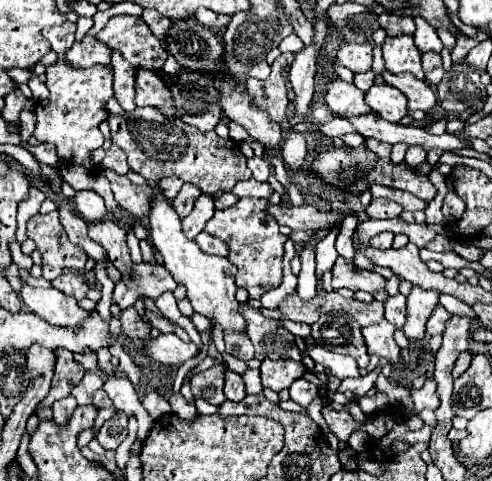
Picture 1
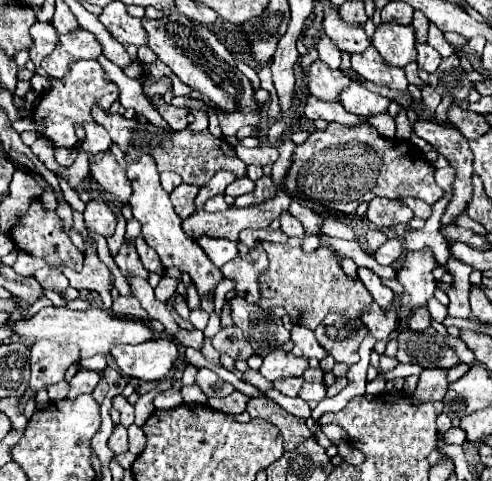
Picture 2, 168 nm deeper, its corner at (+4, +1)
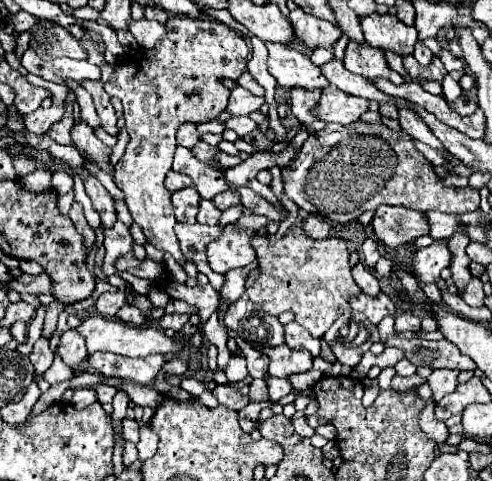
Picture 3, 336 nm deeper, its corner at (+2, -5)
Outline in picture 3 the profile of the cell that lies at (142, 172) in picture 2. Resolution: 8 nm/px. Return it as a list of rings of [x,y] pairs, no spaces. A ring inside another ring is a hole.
[[[173,16],[169,18],[167,34],[161,38],[159,46],[151,52],[147,50],[137,50],[131,56],[131,64],[121,64],[115,68],[113,76],[105,82],[105,92],[111,96],[117,96],[123,102],[123,116],[125,116],[125,128],[129,132],[129,144],[123,154],[123,158],[117,162],[115,168],[115,184],[123,190],[125,194],[125,204],[135,220],[135,224],[141,226],[143,234],[147,236],[147,242],[159,248],[161,252],[171,254],[179,264],[185,262],[183,252],[179,248],[179,242],[175,238],[175,214],[171,206],[171,192],[163,186],[163,180],[167,172],[171,170],[173,162],[173,152],[175,152],[175,130],[183,122],[207,122],[213,120],[219,112],[225,110],[229,92],[225,86],[219,84],[219,78],[233,78],[237,80],[247,68],[249,60],[249,46],[245,38],[231,30],[229,26],[221,24],[219,20],[213,18],[187,18],[187,16]]]

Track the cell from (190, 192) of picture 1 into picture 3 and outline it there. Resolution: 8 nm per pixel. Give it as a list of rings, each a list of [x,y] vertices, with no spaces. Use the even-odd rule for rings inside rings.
[[[195,186],[183,188],[173,192],[171,196],[173,200],[173,208],[175,208],[175,218],[177,222],[185,222],[185,224],[195,224],[197,218],[197,208],[199,208],[199,192],[195,190]]]

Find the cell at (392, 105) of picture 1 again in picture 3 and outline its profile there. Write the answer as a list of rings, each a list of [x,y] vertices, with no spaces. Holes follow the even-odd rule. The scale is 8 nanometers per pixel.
[[[327,86],[321,94],[321,100],[317,106],[317,116],[323,122],[351,124],[351,122],[357,122],[367,110],[369,110],[367,100],[341,92],[335,86]]]

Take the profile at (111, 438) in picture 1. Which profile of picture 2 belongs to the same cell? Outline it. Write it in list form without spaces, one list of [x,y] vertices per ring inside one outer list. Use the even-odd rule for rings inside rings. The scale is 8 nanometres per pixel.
[[[117,424],[117,428],[113,430],[113,434],[111,434],[111,438],[109,438],[109,448],[113,450],[113,454],[123,454],[123,452],[127,452],[127,430],[121,426],[121,424]]]

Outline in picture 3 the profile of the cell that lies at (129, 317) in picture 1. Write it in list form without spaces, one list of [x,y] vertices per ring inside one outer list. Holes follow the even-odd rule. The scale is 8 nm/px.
[[[125,304],[119,312],[117,312],[117,318],[127,322],[127,324],[133,324],[133,326],[143,326],[145,324],[145,316],[141,314],[139,308],[135,308],[133,304]]]

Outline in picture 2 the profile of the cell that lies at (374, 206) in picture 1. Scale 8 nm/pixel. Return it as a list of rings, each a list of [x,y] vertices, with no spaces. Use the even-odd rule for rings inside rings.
[[[377,198],[369,202],[367,210],[367,220],[377,228],[377,230],[387,230],[397,224],[409,224],[413,218],[413,212],[399,200],[389,200],[389,198]]]

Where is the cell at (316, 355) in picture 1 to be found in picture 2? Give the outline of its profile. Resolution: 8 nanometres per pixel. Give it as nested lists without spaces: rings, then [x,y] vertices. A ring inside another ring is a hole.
[[[295,324],[293,330],[291,330],[291,340],[293,340],[293,350],[291,352],[297,354],[297,356],[303,354],[307,358],[317,358],[317,360],[327,356],[323,346],[315,340],[315,334],[305,326]]]

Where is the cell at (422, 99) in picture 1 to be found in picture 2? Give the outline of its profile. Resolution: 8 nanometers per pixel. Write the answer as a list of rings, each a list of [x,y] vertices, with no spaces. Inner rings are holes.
[[[367,48],[361,54],[353,54],[351,56],[351,68],[365,80],[373,82],[373,84],[385,84],[387,88],[397,88],[399,92],[407,90],[407,78],[403,68],[395,68],[389,66],[381,54],[375,48]]]

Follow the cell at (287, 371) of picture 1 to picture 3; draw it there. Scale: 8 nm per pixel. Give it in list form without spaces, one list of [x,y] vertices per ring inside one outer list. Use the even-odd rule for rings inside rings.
[[[289,346],[261,348],[263,354],[269,356],[269,374],[277,378],[289,378],[291,374],[307,372],[313,368],[313,356],[307,350],[291,350]]]

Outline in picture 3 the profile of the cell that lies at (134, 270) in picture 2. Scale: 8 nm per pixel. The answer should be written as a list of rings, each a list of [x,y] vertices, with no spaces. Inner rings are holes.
[[[117,220],[113,228],[105,230],[105,250],[107,250],[107,256],[103,262],[103,270],[105,270],[105,274],[115,274],[117,272],[115,262],[123,254],[133,252],[133,238],[131,238],[129,228],[123,222]]]

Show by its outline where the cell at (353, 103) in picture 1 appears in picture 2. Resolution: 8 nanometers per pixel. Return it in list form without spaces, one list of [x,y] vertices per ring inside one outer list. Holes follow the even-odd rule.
[[[315,60],[303,74],[307,76],[307,90],[313,96],[323,96],[323,100],[337,100],[337,92],[351,82],[341,70],[331,70],[327,64],[321,64],[321,60]]]

